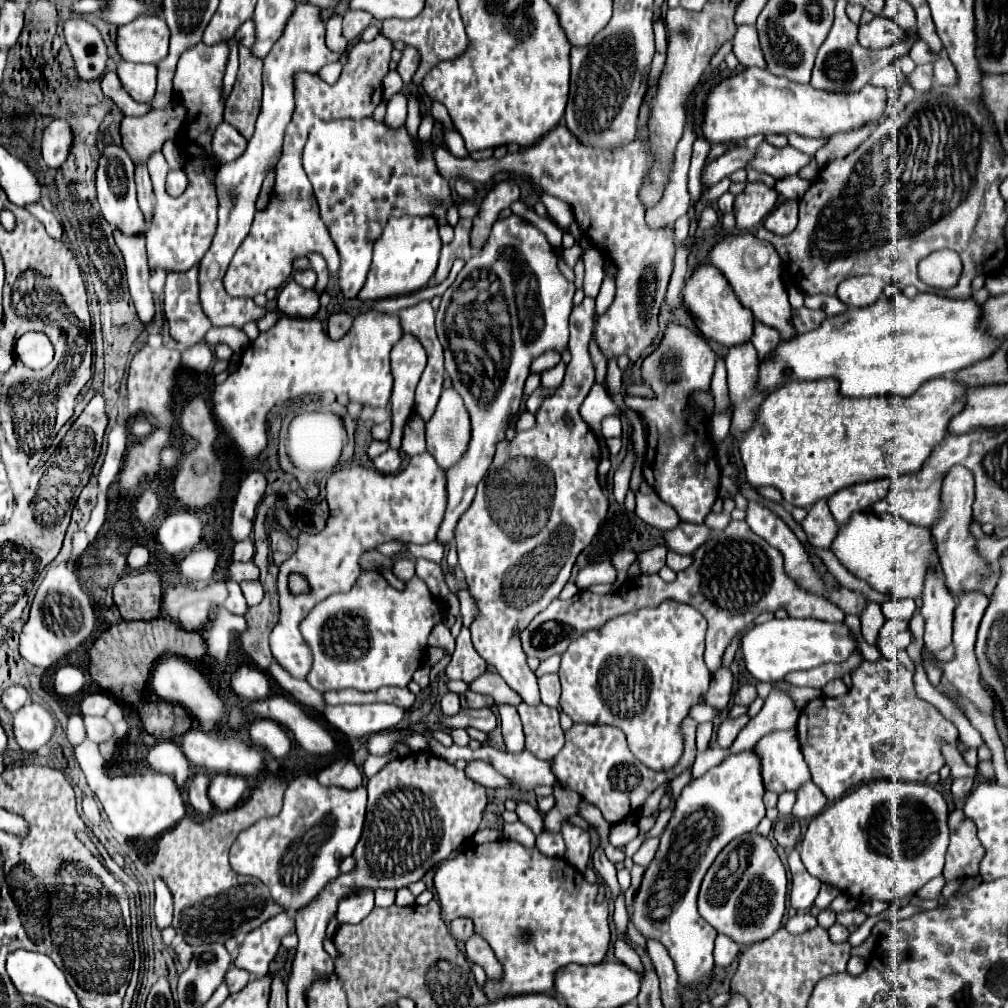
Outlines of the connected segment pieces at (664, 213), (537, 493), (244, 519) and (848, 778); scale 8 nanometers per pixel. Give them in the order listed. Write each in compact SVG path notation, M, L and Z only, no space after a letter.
M688 121L686 125L686 133L682 135L682 141L676 147L676 163L674 163L674 171L670 177L670 183L664 191L664 197L646 213L646 221L648 225L674 225L674 221L682 215L686 215L688 211L688 203L690 203L690 195L688 195L688 167L690 167L690 155L692 155L692 143L694 143L694 125L692 121Z
M584 297L584 301L574 307L569 318L568 347L572 361L568 365L562 385L542 401L540 409L534 415L536 425L532 429L518 431L512 441L504 439L496 445L496 455L488 473L478 483L472 505L456 525L458 565L468 583L468 591L478 607L478 615L470 625L474 649L488 665L496 667L500 677L508 683L510 689L514 689L522 697L526 705L540 705L542 701L536 675L526 665L526 653L520 645L520 629L528 627L528 623L560 595L570 579L570 571L578 553L592 541L602 519L608 513L608 499L598 483L600 445L578 411L594 383L594 367L588 355L592 315L594 299Z
M260 469L250 471L242 479L232 509L230 534L234 541L242 541L250 537L256 517L256 507L264 497L264 491L266 491L266 477Z
M886 657L878 661L878 667L876 663L862 661L862 665L852 673L852 689L846 695L812 699L800 711L798 719L798 739L812 773L812 781L820 787L830 803L840 799L850 787L858 785L860 781L874 781L880 775L888 779L924 783L930 773L940 771L940 767L944 765L940 741L954 745L956 737L956 727L948 719L944 719L934 705L916 697L912 673L900 661Z

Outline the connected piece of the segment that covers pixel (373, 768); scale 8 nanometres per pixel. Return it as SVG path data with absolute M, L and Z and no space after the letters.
M386 753L386 755L368 755L368 759L364 761L364 773L370 777L374 773L378 773L382 767L386 767L390 761L398 759L398 753Z

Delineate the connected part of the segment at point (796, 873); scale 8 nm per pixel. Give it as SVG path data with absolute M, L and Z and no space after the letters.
M792 849L788 855L788 865L792 873L792 891L790 891L790 907L796 911L808 911L814 905L814 899L820 889L820 881L812 877L800 861L798 849Z

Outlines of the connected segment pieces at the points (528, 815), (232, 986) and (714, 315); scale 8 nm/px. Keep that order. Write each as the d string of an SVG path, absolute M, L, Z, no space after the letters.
M518 801L518 805L516 805L516 815L518 815L518 819L520 819L524 825L528 825L536 835L544 829L540 811L534 809L532 805L528 805L526 801Z
M230 967L228 973L226 973L226 983L228 983L228 989L230 993L238 993L242 991L250 981L250 973L244 971L244 969L238 969L238 967Z
M698 263L692 269L692 273L682 289L682 299L684 299L684 305L688 307L688 311L692 313L692 317L698 321L698 329L706 339L712 339L724 347L734 347L734 345L740 345L750 339L754 317L748 309L744 309L740 305L730 283L724 279L724 275L714 265Z

